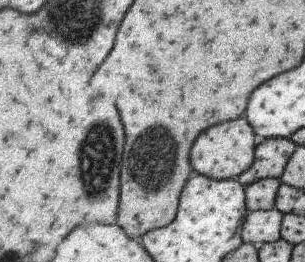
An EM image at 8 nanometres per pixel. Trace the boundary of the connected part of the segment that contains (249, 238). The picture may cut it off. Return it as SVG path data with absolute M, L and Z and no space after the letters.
M272 208L246 213L242 224L242 243L259 246L279 239L280 222L283 214Z

